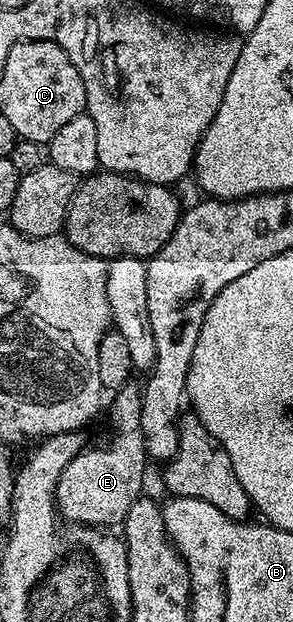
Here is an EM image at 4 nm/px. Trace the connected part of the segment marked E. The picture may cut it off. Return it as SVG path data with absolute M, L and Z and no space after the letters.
M135 381L127 382L111 395L112 407L108 410L108 422L113 426L112 435L105 446L81 450L66 468L56 485L56 506L59 515L70 524L95 525L110 528L121 525L134 500L143 495L144 469L150 459L142 440L141 387Z

